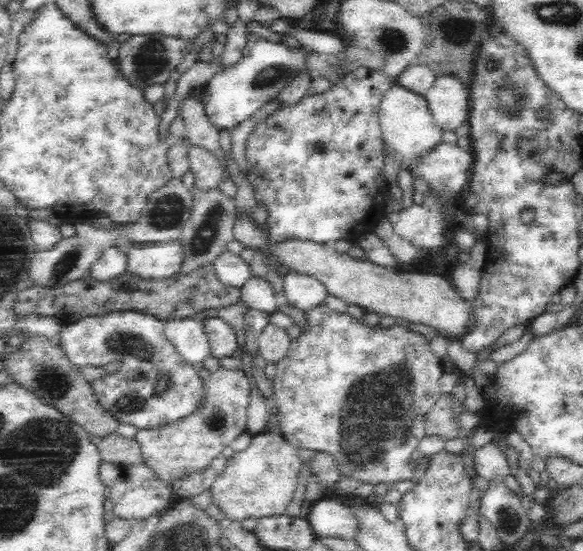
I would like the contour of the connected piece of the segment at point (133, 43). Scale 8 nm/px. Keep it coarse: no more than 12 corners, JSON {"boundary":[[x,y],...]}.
{"boundary":[[133,35],[119,44],[121,75],[141,93],[183,61],[186,39]]}

